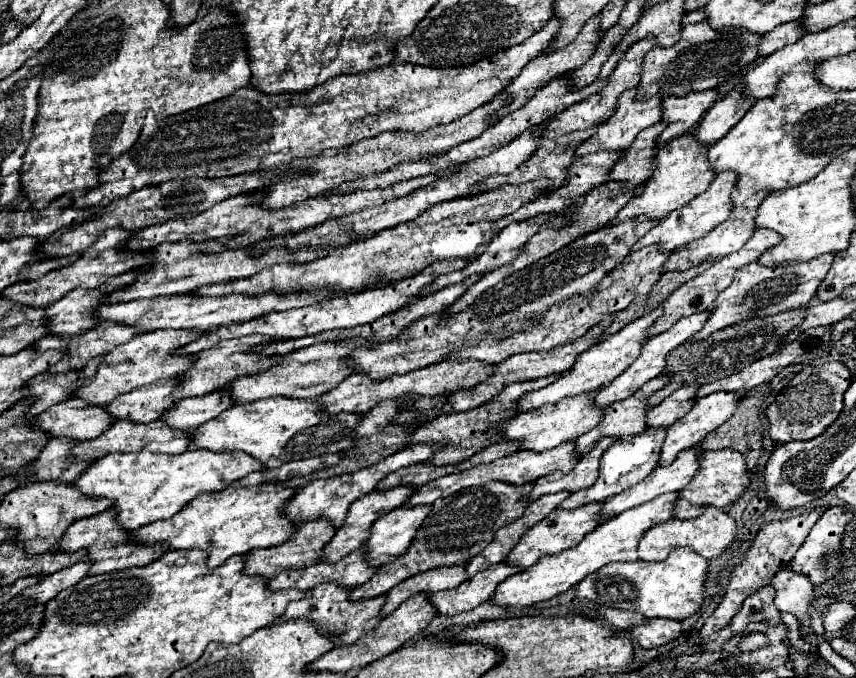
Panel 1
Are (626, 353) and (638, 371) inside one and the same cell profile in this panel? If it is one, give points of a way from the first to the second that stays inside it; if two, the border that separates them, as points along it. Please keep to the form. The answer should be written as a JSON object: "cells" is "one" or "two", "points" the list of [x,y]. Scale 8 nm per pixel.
{"cells":"two","points":[[599,390],[602,385],[615,380],[617,376],[620,376],[637,360],[640,356],[642,345],[645,345],[646,341],[650,340],[650,337]]}

